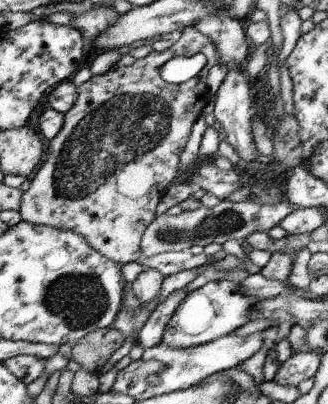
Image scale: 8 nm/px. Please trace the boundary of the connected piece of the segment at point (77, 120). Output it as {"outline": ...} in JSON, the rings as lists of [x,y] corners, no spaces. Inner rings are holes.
{"outline":[[[187,26],[169,49],[153,51],[128,67],[115,67],[107,73],[91,76],[75,87],[76,100],[63,115],[58,133],[45,141],[46,159],[38,167],[28,190],[21,195],[17,210],[21,220],[30,225],[46,225],[78,233],[91,249],[119,265],[136,262],[142,256],[139,250],[141,235],[155,218],[154,211],[161,195],[178,176],[179,154],[188,140],[190,128],[209,101],[205,80],[208,70],[214,65],[218,65],[218,55],[210,39]],[[196,53],[206,59],[197,76],[179,85],[165,83],[159,77],[160,67],[166,61]]]}

